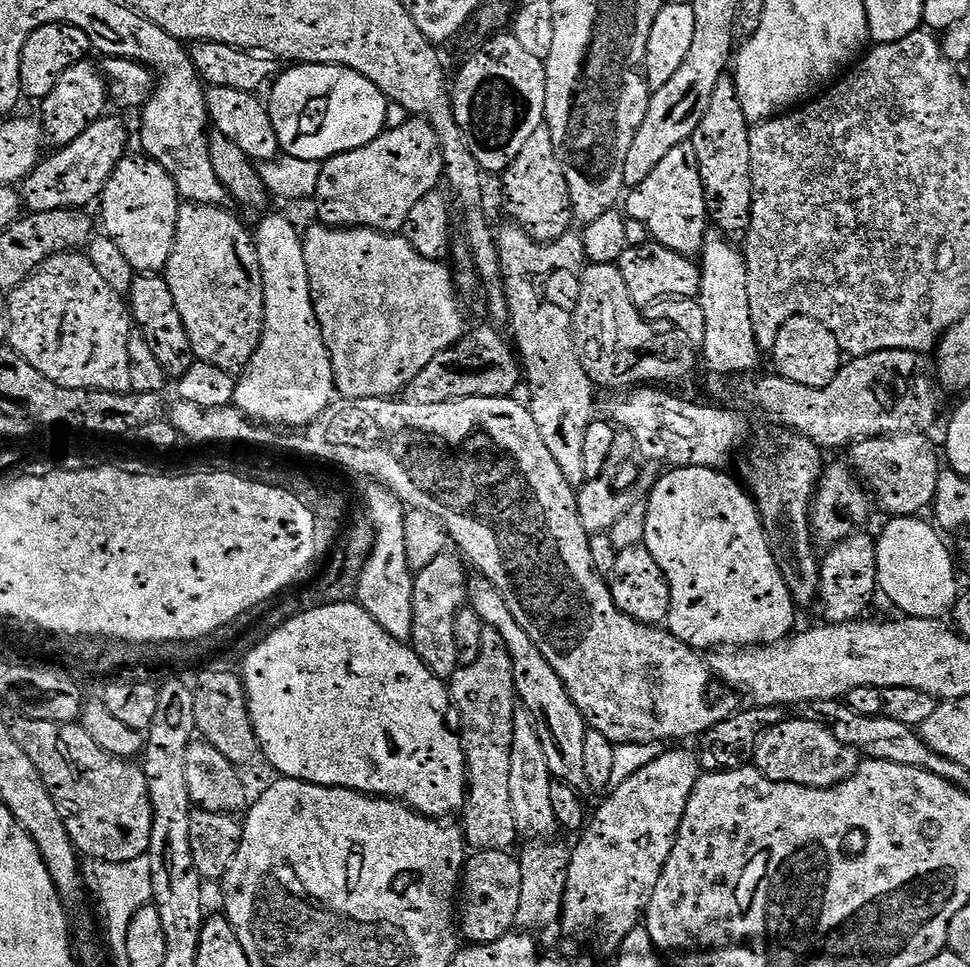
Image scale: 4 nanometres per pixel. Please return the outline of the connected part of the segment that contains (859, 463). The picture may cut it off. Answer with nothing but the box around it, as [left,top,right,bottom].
[851,432,942,517]

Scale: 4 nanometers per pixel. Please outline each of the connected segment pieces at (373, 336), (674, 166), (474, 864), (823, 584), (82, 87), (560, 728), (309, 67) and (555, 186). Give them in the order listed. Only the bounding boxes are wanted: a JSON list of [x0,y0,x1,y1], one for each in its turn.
[[302,222,466,400],[626,143,708,222],[458,851,522,944],[818,530,878,624],[39,59,109,146],[468,578,589,790],[266,63,390,162],[502,126,574,242]]

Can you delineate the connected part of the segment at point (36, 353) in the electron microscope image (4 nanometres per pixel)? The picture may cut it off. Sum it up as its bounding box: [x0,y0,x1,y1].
[7,250,134,391]

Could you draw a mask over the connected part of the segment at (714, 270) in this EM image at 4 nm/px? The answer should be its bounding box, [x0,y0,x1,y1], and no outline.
[698,226,762,377]

